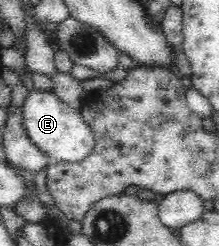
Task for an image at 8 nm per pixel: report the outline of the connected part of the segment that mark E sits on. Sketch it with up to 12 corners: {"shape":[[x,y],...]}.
{"shape":[[31,90],[20,107],[31,143],[75,162],[95,137],[80,112],[52,91]]}

